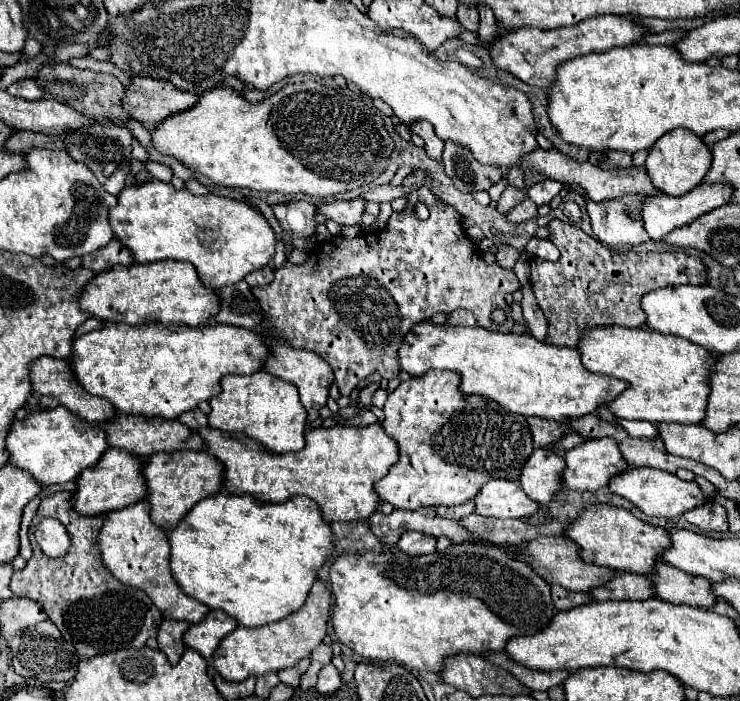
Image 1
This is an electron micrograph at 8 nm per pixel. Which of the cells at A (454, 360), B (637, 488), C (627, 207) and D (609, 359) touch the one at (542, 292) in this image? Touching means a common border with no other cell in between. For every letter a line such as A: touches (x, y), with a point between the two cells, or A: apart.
A: touches (559, 345)
B: apart
C: touches (611, 248)
D: touches (608, 325)

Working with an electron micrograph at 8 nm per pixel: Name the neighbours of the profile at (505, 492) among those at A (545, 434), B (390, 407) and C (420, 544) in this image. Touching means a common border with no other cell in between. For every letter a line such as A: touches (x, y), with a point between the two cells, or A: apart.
A: apart
B: touches (493, 479)
C: apart

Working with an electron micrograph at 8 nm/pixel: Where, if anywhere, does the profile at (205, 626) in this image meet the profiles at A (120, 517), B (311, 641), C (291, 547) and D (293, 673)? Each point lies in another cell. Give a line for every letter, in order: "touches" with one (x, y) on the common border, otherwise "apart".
A: touches (200, 620)
B: touches (220, 641)
C: touches (225, 613)
D: apart

